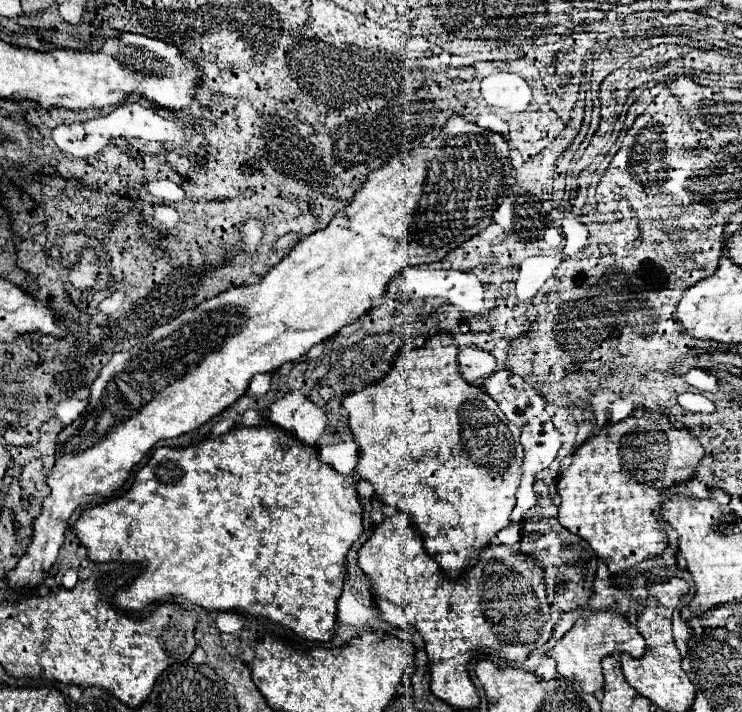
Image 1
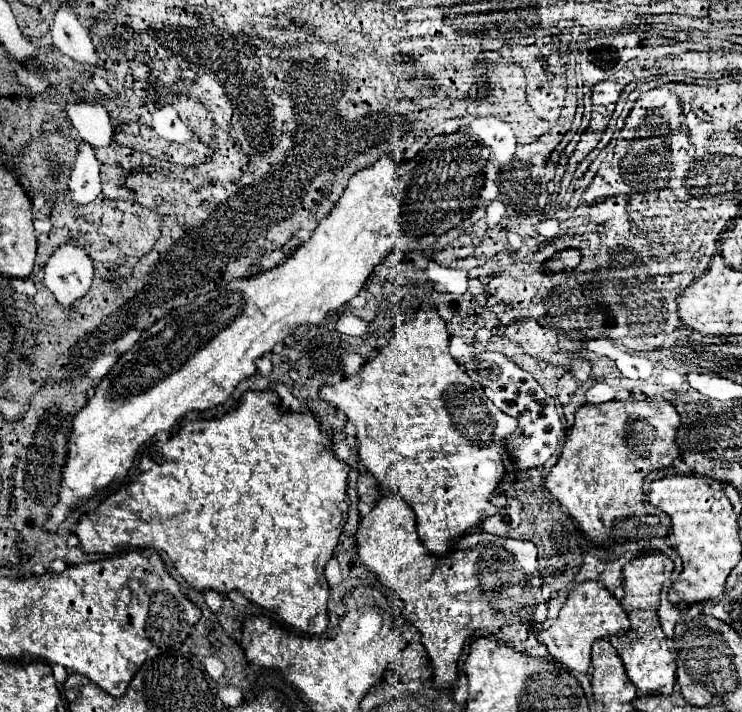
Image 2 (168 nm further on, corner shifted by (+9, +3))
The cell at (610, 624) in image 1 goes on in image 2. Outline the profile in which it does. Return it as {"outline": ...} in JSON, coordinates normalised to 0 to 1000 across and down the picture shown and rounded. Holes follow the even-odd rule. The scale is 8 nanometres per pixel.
{"outline":[[[790,815],[779,820],[774,829],[765,831],[765,840],[752,862],[752,868],[744,874],[739,885],[728,890],[728,902],[739,907],[739,916],[752,930],[763,933],[774,944],[792,944],[795,938],[795,910],[801,899],[817,896],[825,890],[841,893],[849,885],[849,871],[838,854],[838,848],[827,840],[825,831],[819,831],[809,817]]]}

